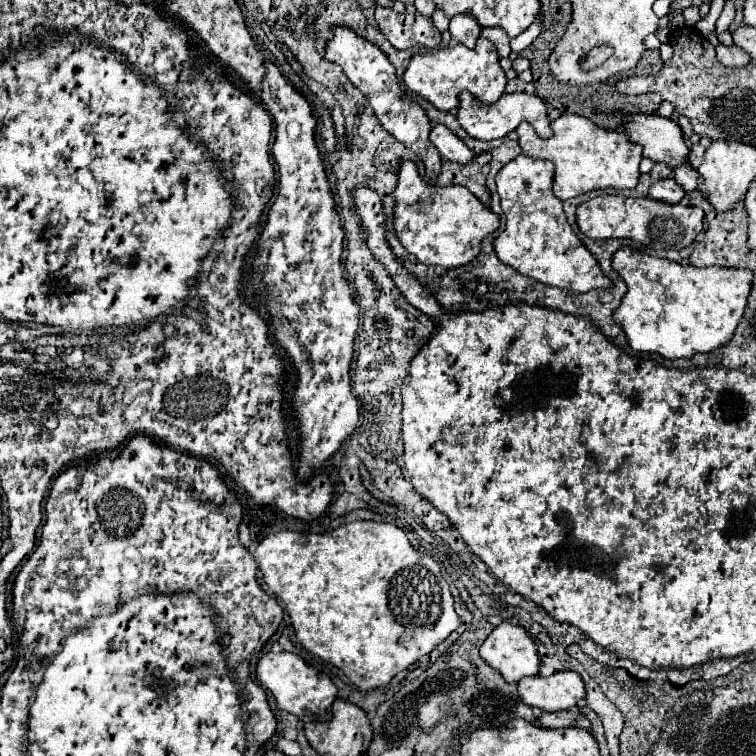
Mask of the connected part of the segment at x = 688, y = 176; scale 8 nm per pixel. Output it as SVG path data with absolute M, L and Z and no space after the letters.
M682 161L680 165L676 165L672 169L674 173L674 181L680 183L684 187L684 191L694 191L696 189L696 183L698 183L698 173L696 169L692 167L690 161Z

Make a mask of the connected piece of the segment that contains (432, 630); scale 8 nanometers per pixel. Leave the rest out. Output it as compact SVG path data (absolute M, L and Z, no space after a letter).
M354 521L323 533L280 531L258 543L254 559L268 591L286 605L302 647L342 669L360 691L385 686L460 625L450 585L442 577L438 563L416 551L406 533L392 523Z

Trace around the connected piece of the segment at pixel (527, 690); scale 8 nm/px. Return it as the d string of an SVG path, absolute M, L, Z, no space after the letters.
M558 671L550 677L524 677L518 681L520 699L542 711L562 711L574 707L584 695L584 683L576 671Z

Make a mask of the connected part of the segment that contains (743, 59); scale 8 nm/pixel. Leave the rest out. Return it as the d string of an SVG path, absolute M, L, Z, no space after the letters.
M718 45L718 47L716 47L716 53L718 53L718 61L720 61L722 65L726 65L726 67L744 67L744 65L750 63L750 57L748 57L744 51L736 49L734 45L732 45L732 47Z

